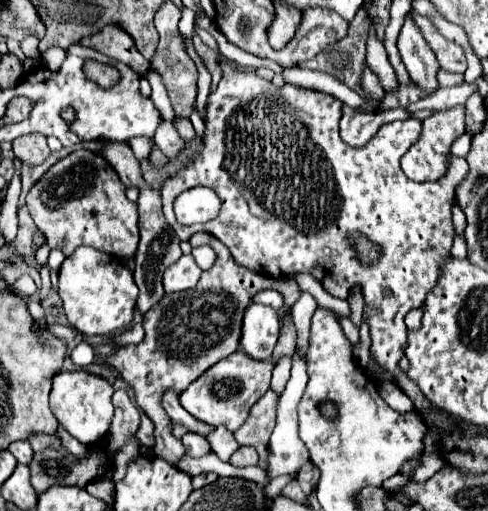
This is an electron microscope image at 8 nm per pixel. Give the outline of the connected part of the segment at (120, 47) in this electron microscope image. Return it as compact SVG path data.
M109 23L99 33L85 37L79 43L85 47L95 47L97 51L101 51L109 57L115 57L115 59L127 63L139 75L145 75L149 71L149 61L137 51L129 33L125 29L121 29L119 25Z

